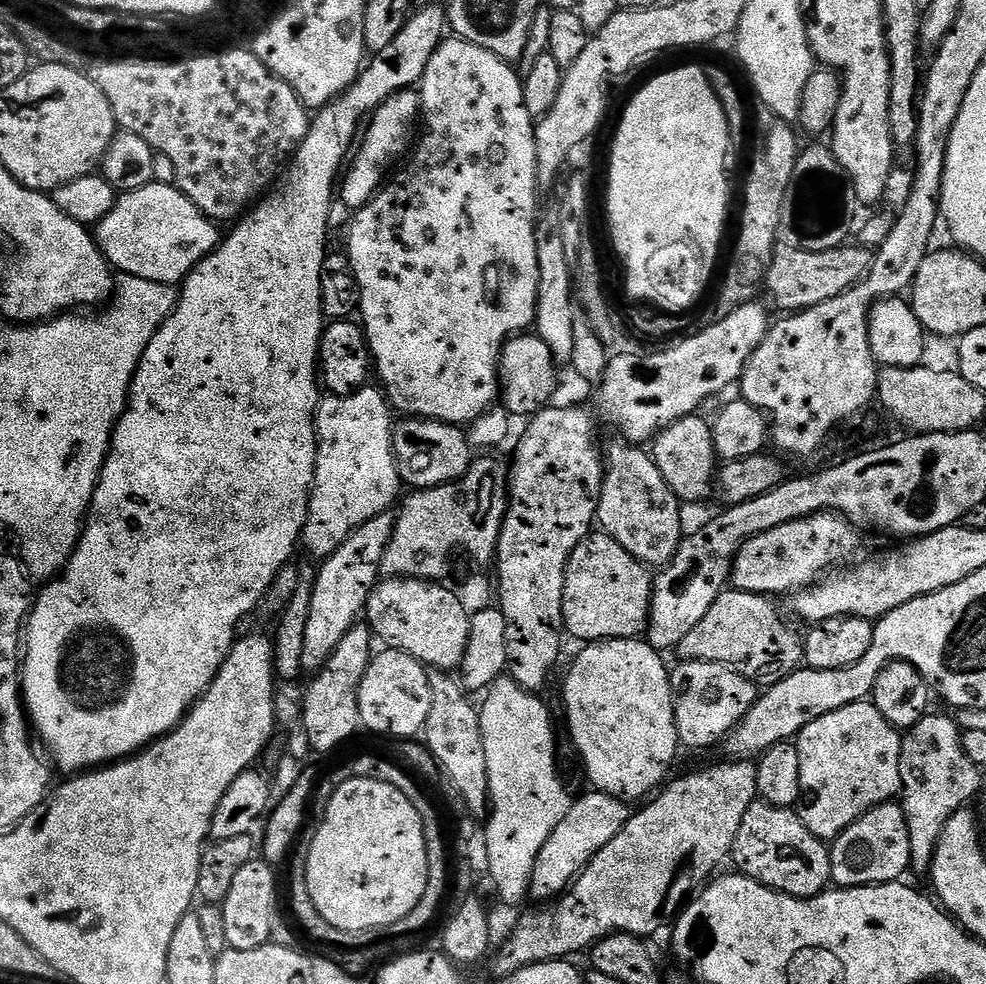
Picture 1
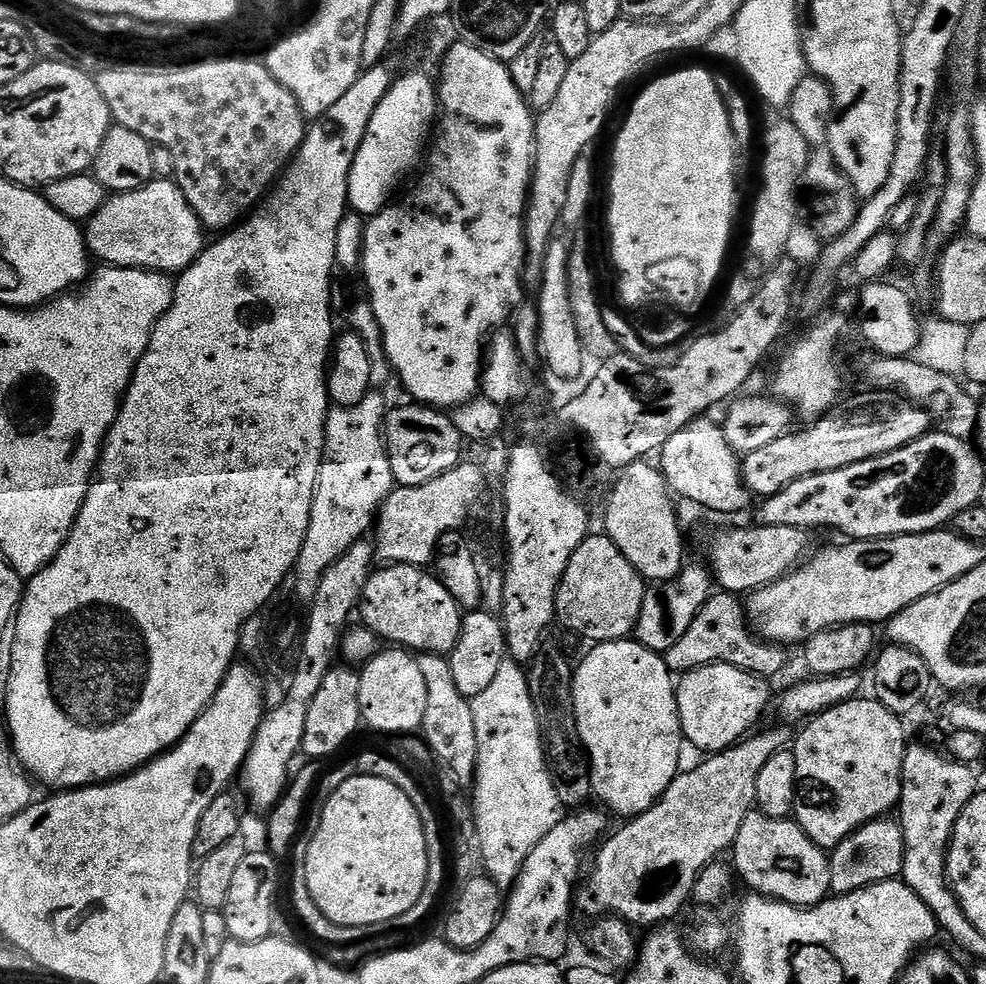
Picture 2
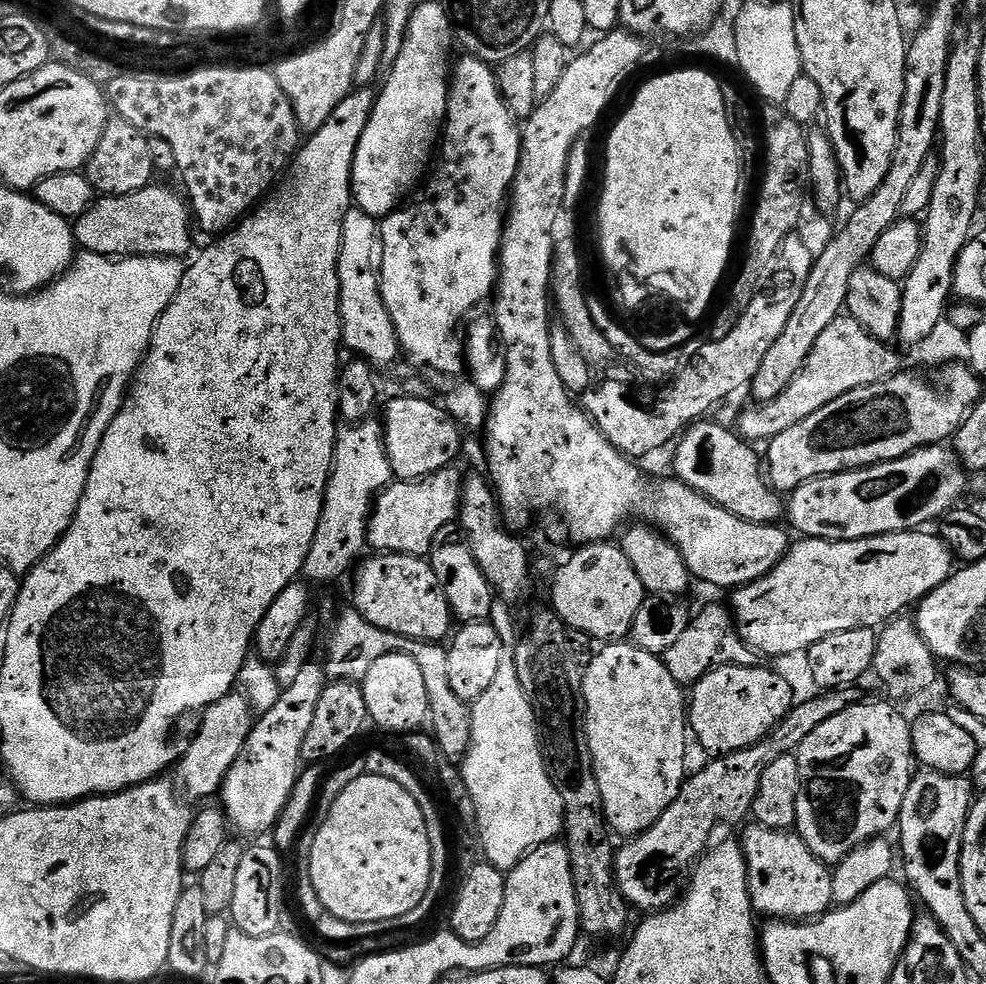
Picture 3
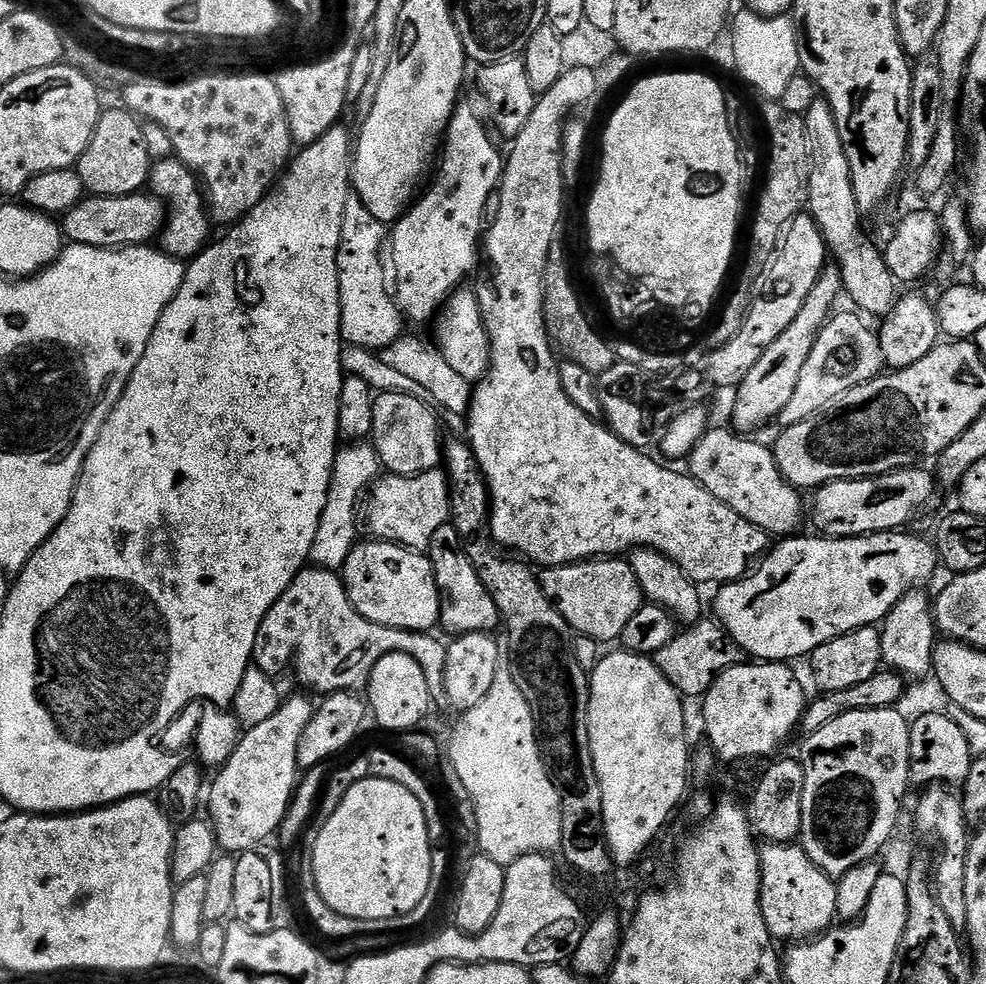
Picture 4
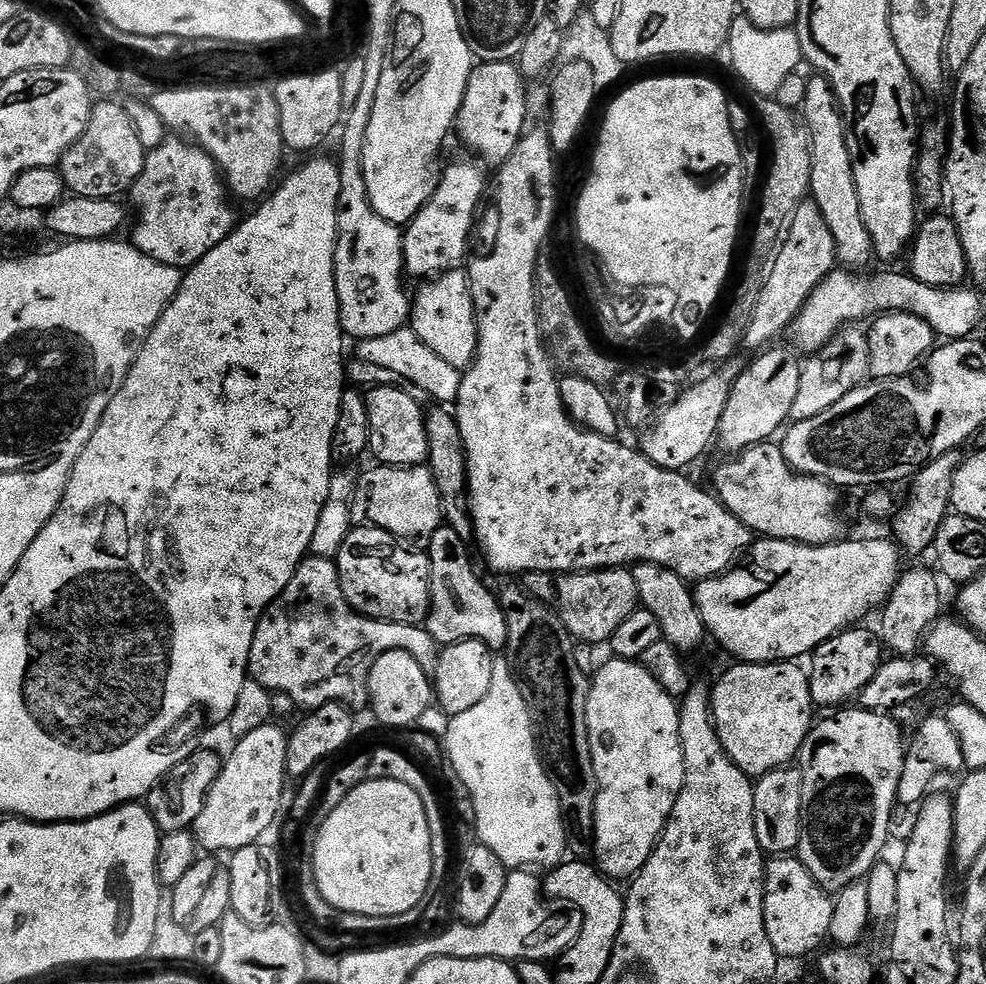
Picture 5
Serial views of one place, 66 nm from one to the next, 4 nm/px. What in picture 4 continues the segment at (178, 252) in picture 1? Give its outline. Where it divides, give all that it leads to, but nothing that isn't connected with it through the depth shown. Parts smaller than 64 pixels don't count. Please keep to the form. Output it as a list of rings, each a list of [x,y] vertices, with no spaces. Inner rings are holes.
[[[143,191],[133,192],[131,196],[89,195],[80,200],[78,206],[63,213],[62,232],[71,243],[82,246],[95,248],[148,246],[159,237],[165,219],[164,205],[155,196],[145,194]]]

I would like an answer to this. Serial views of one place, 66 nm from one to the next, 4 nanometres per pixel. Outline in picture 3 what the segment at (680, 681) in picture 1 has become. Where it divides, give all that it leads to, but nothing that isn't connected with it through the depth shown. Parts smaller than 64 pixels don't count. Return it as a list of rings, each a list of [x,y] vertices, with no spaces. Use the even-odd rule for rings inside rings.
[[[724,664],[712,672],[707,672],[697,684],[691,685],[690,699],[686,704],[691,735],[695,743],[696,740],[700,743],[701,750],[709,752],[707,755],[712,758],[729,756],[766,738],[766,734],[770,734],[770,730],[774,730],[774,726],[778,726],[782,718],[786,718],[793,706],[792,688],[788,685],[786,677],[779,676],[763,666],[743,668],[733,664]]]

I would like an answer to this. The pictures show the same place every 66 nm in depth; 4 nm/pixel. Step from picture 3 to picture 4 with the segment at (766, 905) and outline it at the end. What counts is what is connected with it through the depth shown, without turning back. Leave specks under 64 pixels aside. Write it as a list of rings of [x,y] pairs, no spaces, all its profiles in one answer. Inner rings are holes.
[[[765,843],[760,848],[760,905],[762,918],[766,918],[766,930],[770,930],[773,941],[800,942],[805,938],[815,938],[833,927],[838,920],[836,885],[837,881],[833,877],[827,876],[818,866],[814,866],[814,862],[810,862],[799,843]]]

